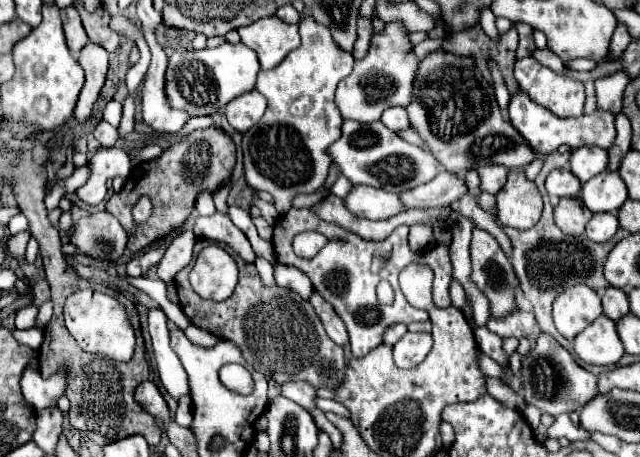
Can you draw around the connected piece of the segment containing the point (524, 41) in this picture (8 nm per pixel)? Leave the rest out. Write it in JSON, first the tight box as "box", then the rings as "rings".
{"box":[515,23,535,59],"rings":[[[515,23],[517,31],[519,31],[519,47],[517,47],[517,59],[521,57],[529,57],[535,51],[535,43],[533,43],[533,31],[529,31],[529,25],[525,23]]]}

